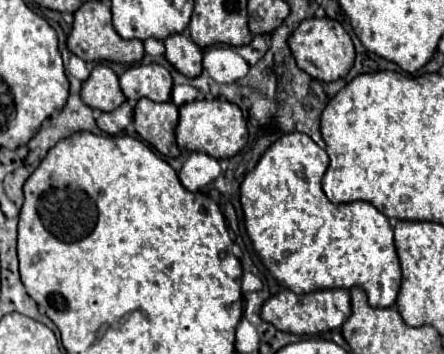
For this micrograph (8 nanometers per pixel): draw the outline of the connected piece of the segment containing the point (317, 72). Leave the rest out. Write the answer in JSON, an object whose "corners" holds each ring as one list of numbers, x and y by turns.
{"corners":[[323,17,323,19,305,19,301,25,293,31,289,39,289,47,295,55,297,65,309,73,313,79,319,81,337,81,349,73,355,59,355,47,349,37,349,33,337,23,335,19]]}

